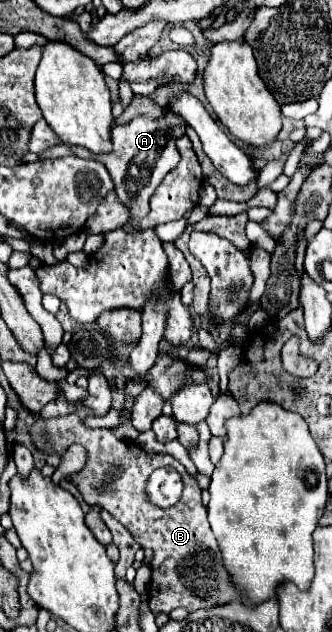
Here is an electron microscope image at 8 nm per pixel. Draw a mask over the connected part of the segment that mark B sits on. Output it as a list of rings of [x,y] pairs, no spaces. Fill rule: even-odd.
[[[76,415],[54,417],[54,419],[42,419],[40,417],[32,427],[34,427],[34,429],[30,429],[32,431],[32,441],[46,455],[50,455],[50,453],[62,455],[66,451],[68,443],[80,443],[86,449],[88,459],[86,459],[84,469],[70,475],[68,479],[72,479],[72,483],[78,485],[78,489],[84,495],[88,505],[96,503],[96,505],[104,507],[118,523],[122,523],[130,531],[130,535],[134,537],[134,541],[138,545],[142,545],[144,549],[154,551],[152,561],[150,561],[152,577],[150,577],[150,589],[148,589],[148,605],[150,605],[150,611],[154,615],[160,615],[160,613],[168,615],[172,609],[178,609],[178,607],[184,607],[188,611],[198,611],[198,609],[210,609],[210,607],[216,607],[216,605],[226,605],[230,601],[242,601],[240,591],[232,585],[232,577],[230,577],[228,569],[224,567],[220,547],[218,547],[216,537],[214,537],[214,533],[210,529],[210,523],[206,519],[206,509],[204,509],[202,499],[200,499],[200,487],[198,487],[196,479],[192,479],[186,473],[186,469],[182,467],[180,461],[176,461],[174,457],[164,455],[164,453],[144,453],[144,451],[140,451],[140,447],[134,441],[120,441],[108,429],[86,429]],[[166,465],[180,471],[182,481],[184,481],[184,493],[182,493],[182,497],[176,505],[172,505],[168,509],[156,509],[156,507],[152,507],[144,501],[142,491],[144,491],[144,483],[146,483],[148,475],[154,469],[166,467]],[[112,469],[118,469],[118,477],[114,477],[114,481],[108,485],[106,479],[108,479],[108,473]]]

